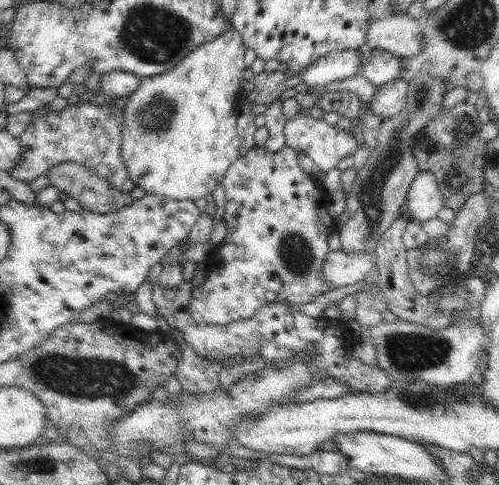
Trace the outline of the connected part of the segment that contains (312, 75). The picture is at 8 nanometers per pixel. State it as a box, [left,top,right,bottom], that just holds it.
[300,48,361,87]

